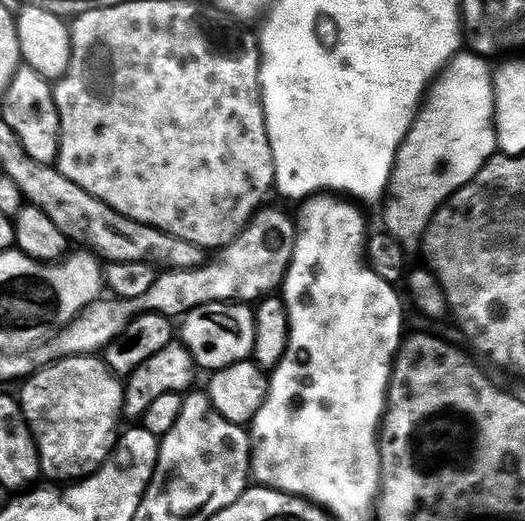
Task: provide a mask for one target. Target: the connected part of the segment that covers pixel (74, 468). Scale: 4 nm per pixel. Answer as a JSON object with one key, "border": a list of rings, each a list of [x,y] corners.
{"border":[[[81,354],[52,362],[31,374],[21,386],[22,391],[17,391],[16,397],[38,445],[43,479],[51,478],[54,484],[81,482],[83,478],[95,474],[110,459],[110,451],[116,445],[114,424],[124,410],[124,386],[119,375],[113,374],[101,357]]]}

